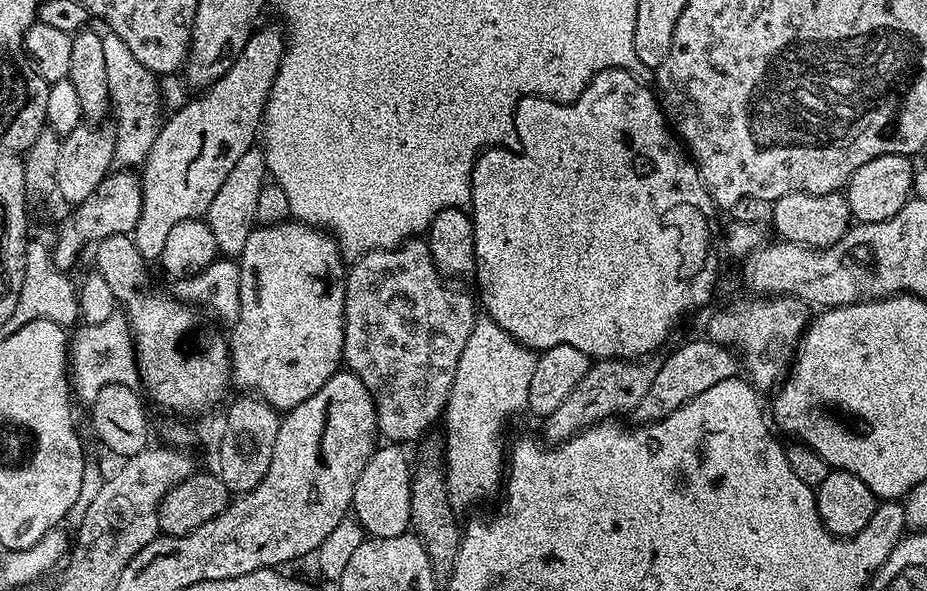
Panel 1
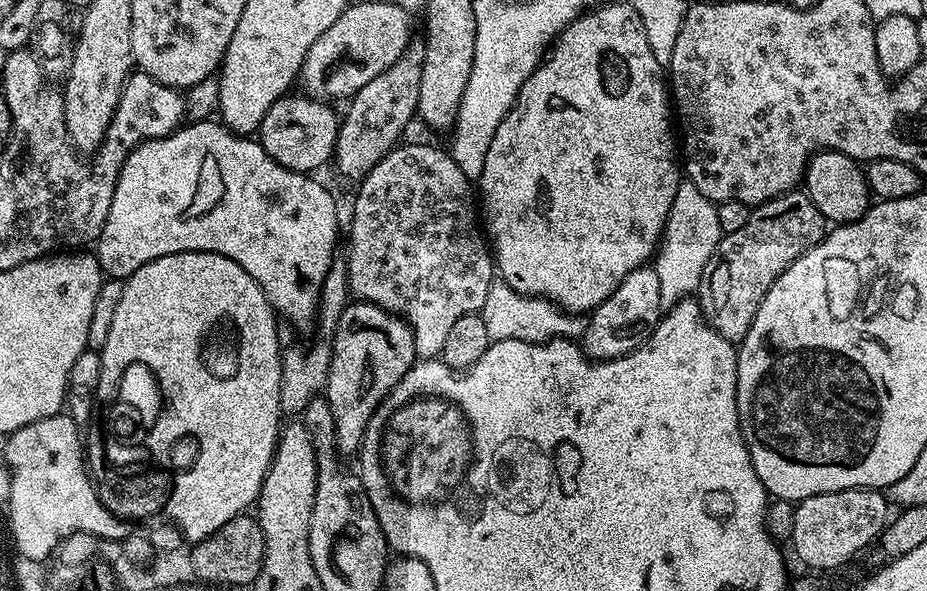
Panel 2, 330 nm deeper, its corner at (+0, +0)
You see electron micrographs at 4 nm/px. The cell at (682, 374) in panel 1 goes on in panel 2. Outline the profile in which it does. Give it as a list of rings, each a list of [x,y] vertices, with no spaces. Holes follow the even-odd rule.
[[[793,190],[755,205],[750,222],[742,230],[723,233],[714,254],[710,254],[710,262],[706,262],[698,299],[708,327],[727,340],[744,340],[770,286],[825,235],[824,215],[814,206],[807,191]]]

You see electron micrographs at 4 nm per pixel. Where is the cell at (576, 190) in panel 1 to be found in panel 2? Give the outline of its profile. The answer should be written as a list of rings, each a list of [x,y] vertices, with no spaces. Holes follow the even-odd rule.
[[[627,2],[603,4],[566,25],[534,70],[534,74],[526,78],[514,106],[508,111],[498,130],[494,130],[494,138],[490,138],[490,150],[486,150],[486,162],[478,181],[479,191],[480,188],[484,191],[482,216],[486,221],[486,232],[490,237],[491,251],[494,253],[494,268],[499,279],[506,281],[511,288],[522,294],[540,296],[551,304],[557,304],[566,312],[581,314],[591,313],[593,308],[606,302],[606,298],[610,298],[610,294],[618,290],[620,283],[630,273],[645,267],[651,261],[648,260],[651,256],[653,259],[660,238],[664,234],[664,223],[667,222],[672,209],[674,194],[678,194],[678,186],[682,179],[678,140],[674,135],[674,112],[670,107],[670,88],[666,83],[665,69],[658,62],[646,38],[646,26]]]

